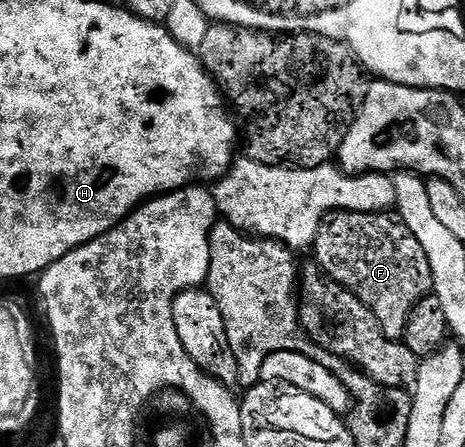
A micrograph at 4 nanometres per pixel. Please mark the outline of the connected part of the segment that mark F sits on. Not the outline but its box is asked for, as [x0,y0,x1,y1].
[315,211,433,341]

